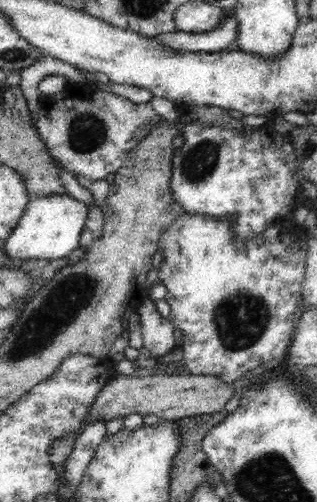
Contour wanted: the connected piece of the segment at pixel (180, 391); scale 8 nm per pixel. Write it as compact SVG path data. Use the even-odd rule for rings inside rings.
M118 374L99 392L96 403L93 403L89 410L86 425L89 425L93 419L111 421L117 417L133 414L142 417L153 414L162 420L173 421L185 417L211 415L223 410L235 395L234 385L223 382L215 375L155 374L138 378L133 375Z

